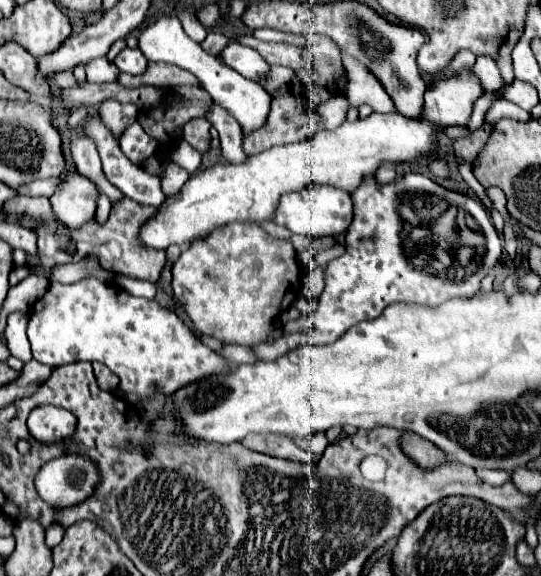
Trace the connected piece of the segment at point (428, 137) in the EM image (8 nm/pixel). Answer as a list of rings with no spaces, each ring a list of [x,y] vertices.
[[[461,71],[461,75],[435,81],[425,91],[425,107],[421,119],[405,119],[401,113],[371,113],[367,119],[359,119],[355,123],[343,123],[335,131],[317,131],[313,137],[293,143],[271,147],[263,153],[249,155],[243,163],[217,163],[205,171],[195,173],[181,193],[167,199],[159,213],[145,223],[145,231],[141,237],[149,247],[167,249],[171,243],[189,245],[193,239],[207,235],[215,227],[233,221],[271,221],[273,207],[277,207],[277,199],[285,191],[299,191],[301,187],[309,187],[309,183],[329,183],[337,185],[345,191],[353,191],[357,183],[367,173],[375,173],[381,163],[391,161],[393,165],[421,159],[425,155],[437,153],[435,129],[443,129],[447,125],[467,127],[471,117],[473,103],[481,97],[481,87],[469,71]]]

